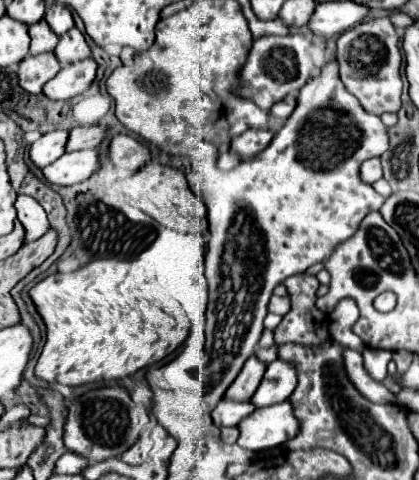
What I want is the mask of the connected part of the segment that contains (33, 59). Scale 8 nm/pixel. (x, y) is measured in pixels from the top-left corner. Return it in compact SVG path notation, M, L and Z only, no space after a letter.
M46 52L46 54L38 54L38 56L26 56L20 62L20 70L18 70L18 78L20 78L20 86L30 92L30 94L40 94L42 86L52 80L60 70L60 64L56 60L54 52Z

